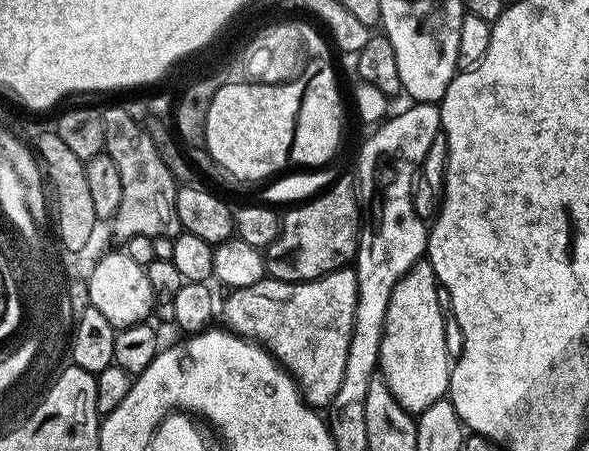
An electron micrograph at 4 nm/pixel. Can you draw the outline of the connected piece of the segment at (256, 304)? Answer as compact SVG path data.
M354 270L333 271L322 279L297 283L264 277L253 285L236 287L228 295L231 296L221 303L221 319L223 315L227 322L226 330L238 335L240 339L260 344L276 364L291 376L308 407L330 408L333 397L337 397L337 389L341 389L341 377L345 377L345 357L349 357L349 337L355 324L357 285Z

